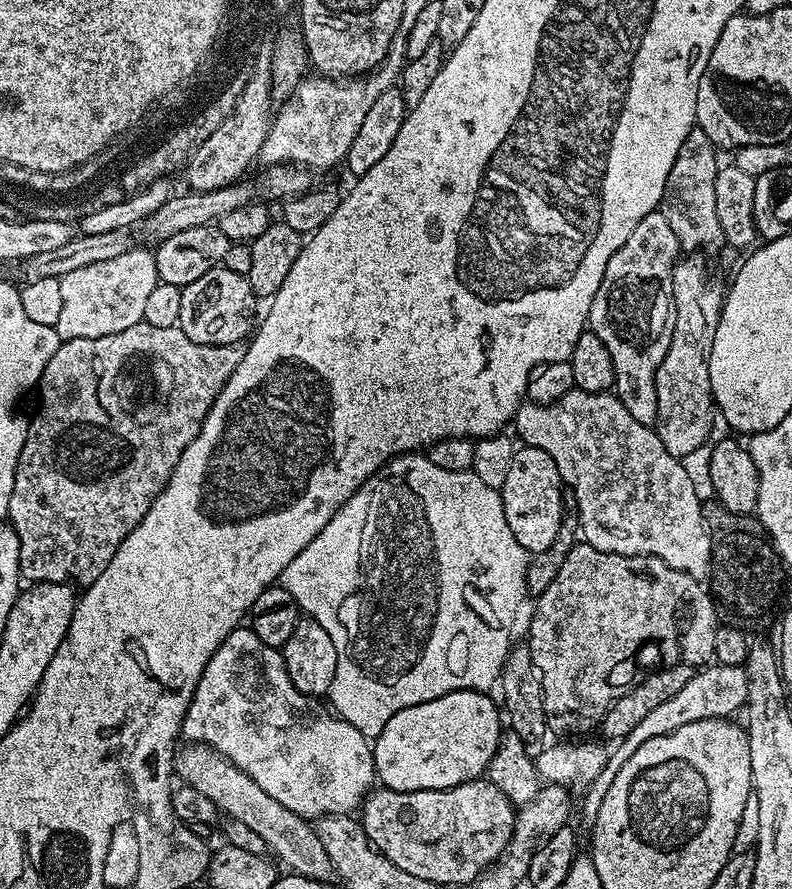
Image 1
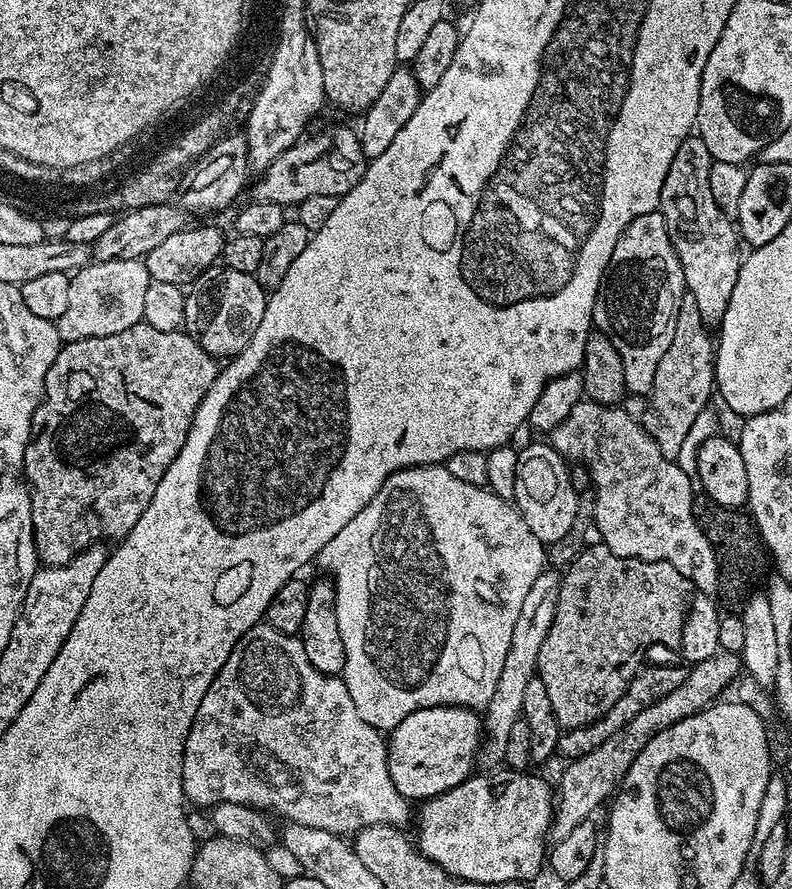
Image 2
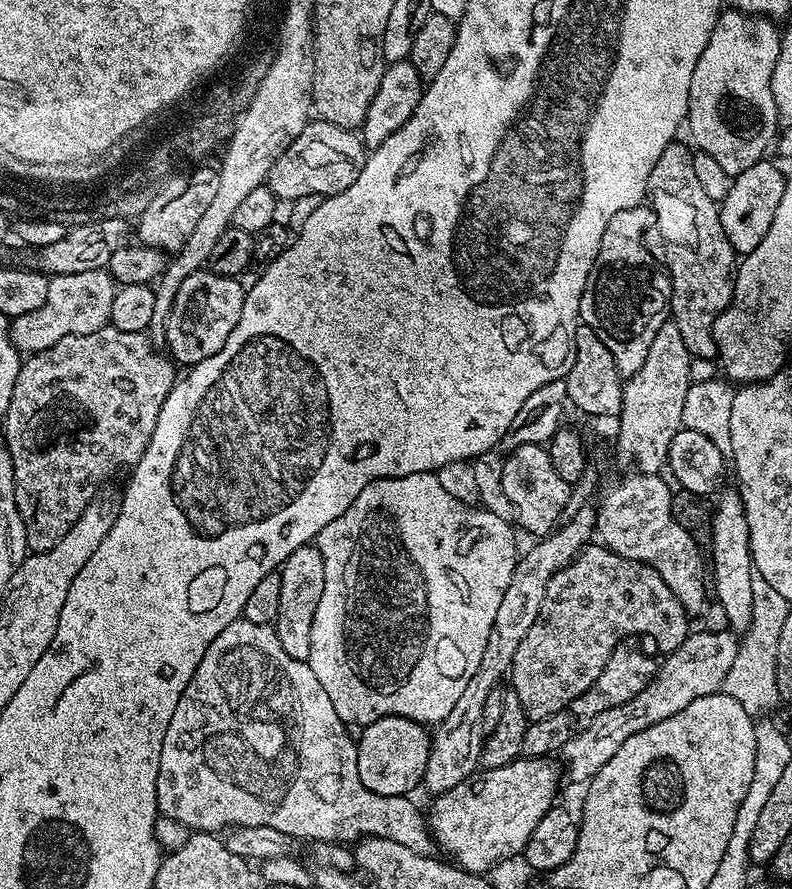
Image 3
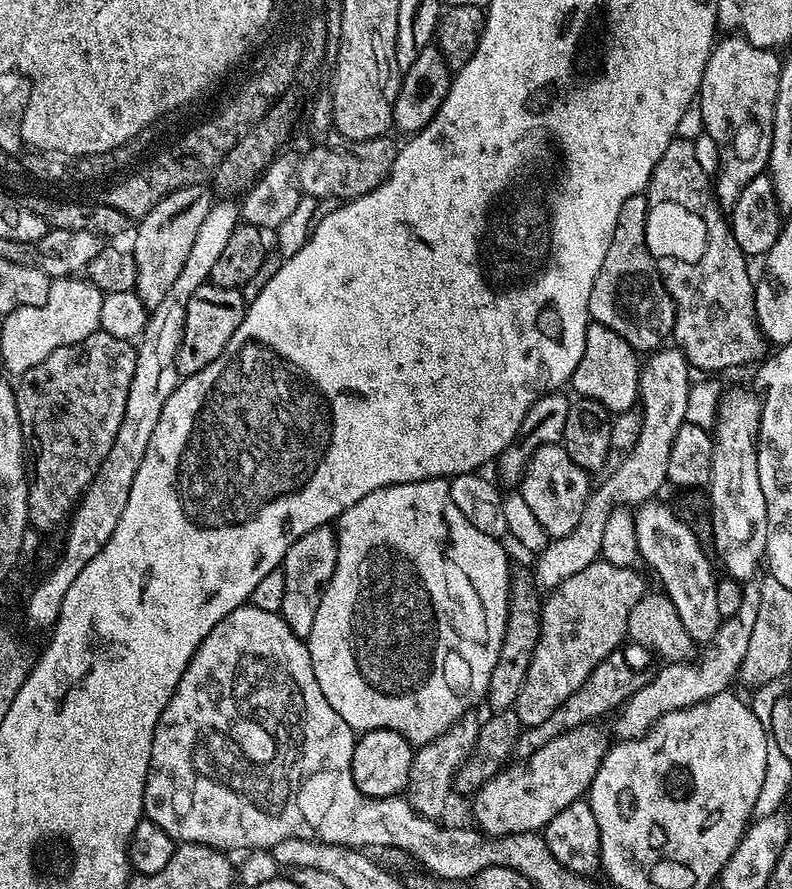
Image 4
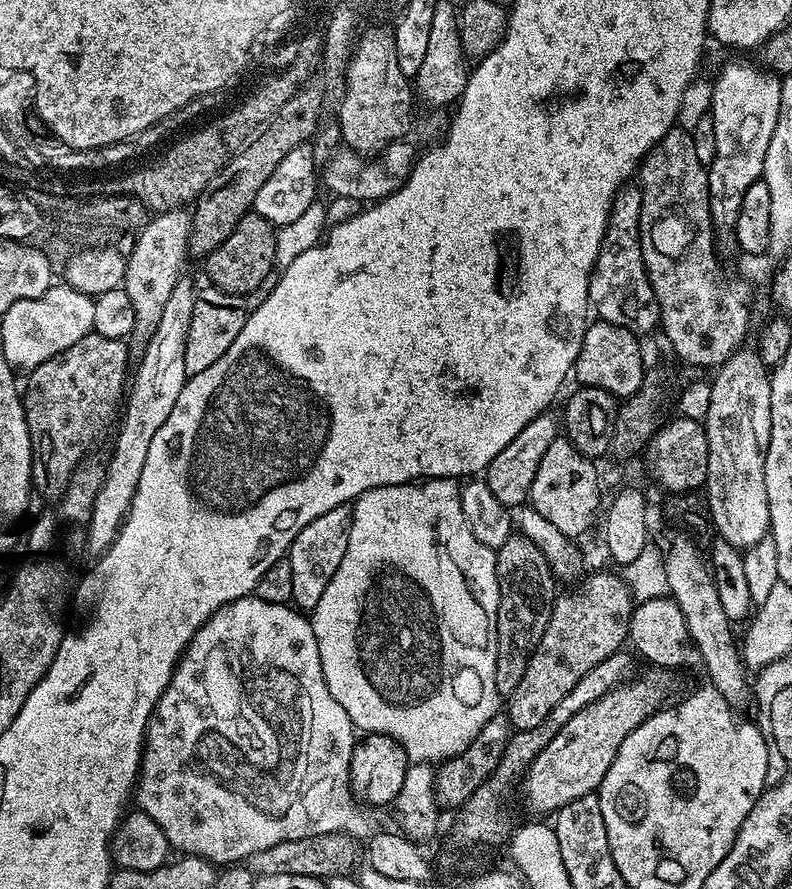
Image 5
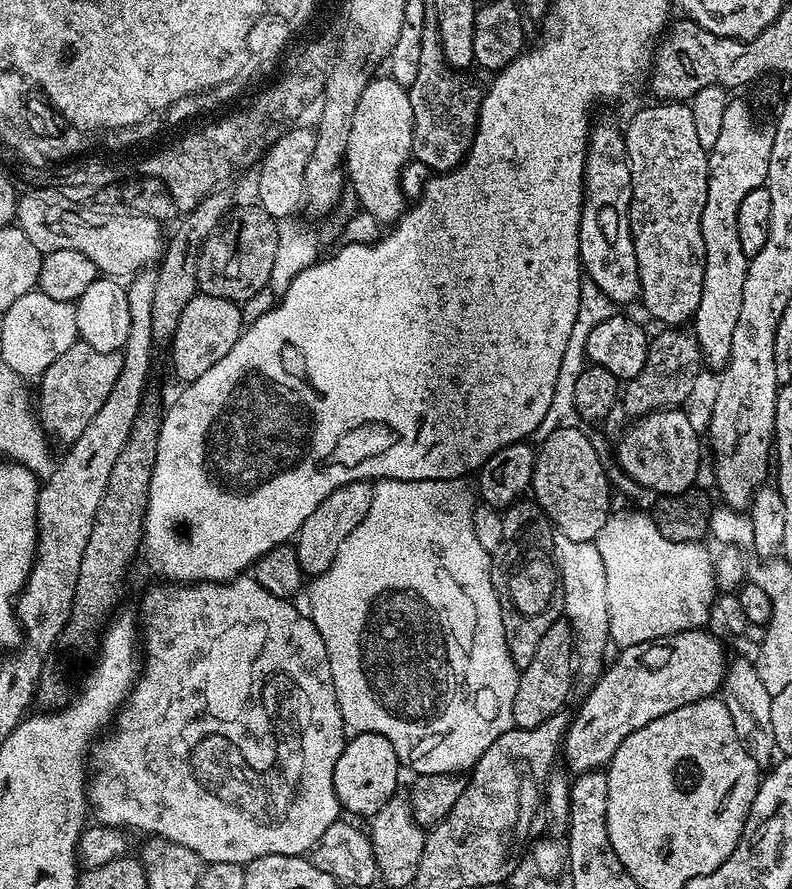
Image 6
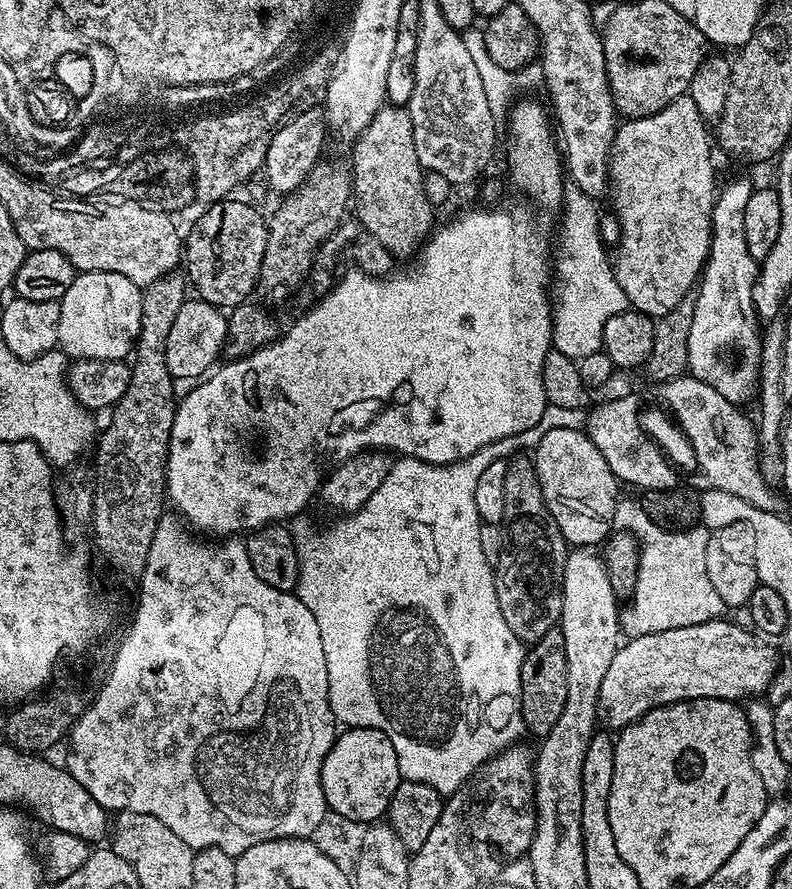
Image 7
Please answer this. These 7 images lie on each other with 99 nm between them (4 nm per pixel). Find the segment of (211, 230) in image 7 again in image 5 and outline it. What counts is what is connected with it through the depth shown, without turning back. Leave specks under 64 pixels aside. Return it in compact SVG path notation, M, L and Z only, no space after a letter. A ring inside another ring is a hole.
M255 212L244 215L234 231L204 258L209 285L241 298L254 291L275 267L275 238L275 227L268 220Z

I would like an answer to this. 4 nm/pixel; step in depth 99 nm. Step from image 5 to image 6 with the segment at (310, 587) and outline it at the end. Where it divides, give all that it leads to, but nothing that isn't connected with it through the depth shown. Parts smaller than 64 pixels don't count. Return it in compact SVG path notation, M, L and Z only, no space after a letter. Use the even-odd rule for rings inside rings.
M371 480L350 482L334 490L334 494L322 498L318 510L314 510L314 514L310 514L306 522L302 522L294 540L298 562L302 566L305 577L315 578L328 569L334 554L338 554L338 546L342 546L342 542L350 538L350 530L354 530L354 526L358 526L362 518L366 518L366 510L370 510L370 502L374 502L374 484Z

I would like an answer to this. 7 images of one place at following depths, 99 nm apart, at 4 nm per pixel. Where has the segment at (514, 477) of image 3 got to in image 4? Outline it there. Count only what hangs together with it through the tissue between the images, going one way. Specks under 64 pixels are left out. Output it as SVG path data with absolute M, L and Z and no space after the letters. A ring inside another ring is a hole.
M563 443L544 444L531 453L524 477L518 485L518 495L524 499L526 506L530 506L530 514L534 514L549 537L564 536L574 530L583 507L586 506L590 493L588 478L589 473L567 456Z

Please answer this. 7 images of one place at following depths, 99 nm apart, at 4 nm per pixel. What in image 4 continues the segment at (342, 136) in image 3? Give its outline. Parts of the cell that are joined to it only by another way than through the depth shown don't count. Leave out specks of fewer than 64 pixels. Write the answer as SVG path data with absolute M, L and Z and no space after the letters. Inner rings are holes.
M372 137L371 140L345 140L335 138L326 144L310 149L297 163L297 185L317 200L330 196L349 200L369 192L387 175L391 168L394 146L389 137Z

